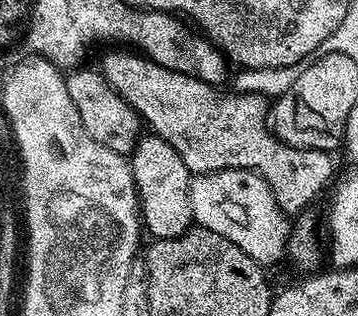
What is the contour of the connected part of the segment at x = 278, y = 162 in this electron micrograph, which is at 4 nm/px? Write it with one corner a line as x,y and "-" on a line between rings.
119,51
123,52
107,52
103,56
101,74
107,79
107,85
125,98
154,135
169,142
181,154
181,162
185,162
190,172
248,168
267,183
279,209
288,214
310,209
307,207
323,191
328,191
335,172
332,153
289,146
278,140
269,127
268,97
234,90
226,96
222,87
169,70
138,51

